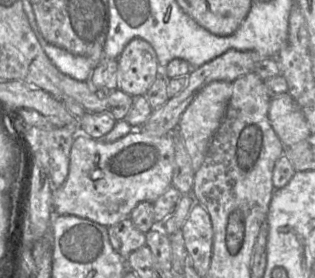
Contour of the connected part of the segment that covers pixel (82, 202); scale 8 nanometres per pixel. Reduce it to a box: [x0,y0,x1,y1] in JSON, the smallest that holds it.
[52,130,174,227]

